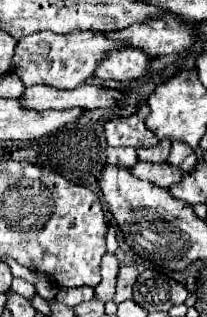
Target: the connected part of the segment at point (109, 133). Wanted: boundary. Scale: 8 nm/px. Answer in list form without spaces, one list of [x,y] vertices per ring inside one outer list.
[[[142,104],[138,108],[138,112],[128,116],[128,118],[112,118],[112,120],[108,120],[104,124],[104,134],[106,134],[108,144],[110,146],[134,146],[134,148],[152,148],[152,146],[156,146],[158,138],[156,138],[156,134],[152,130],[146,128],[146,122],[144,122],[146,114],[148,114],[148,106]]]

